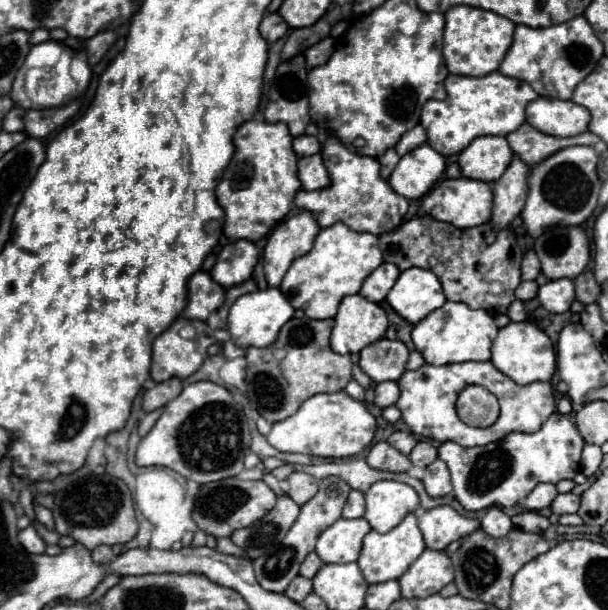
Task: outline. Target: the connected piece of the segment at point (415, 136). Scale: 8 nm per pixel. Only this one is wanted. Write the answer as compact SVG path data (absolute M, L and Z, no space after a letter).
M417 124L415 128L411 128L409 132L405 132L405 136L399 140L399 144L395 146L397 154L399 156L405 156L409 150L415 150L417 146L425 144L427 142L427 134L425 134L425 128L421 124Z

